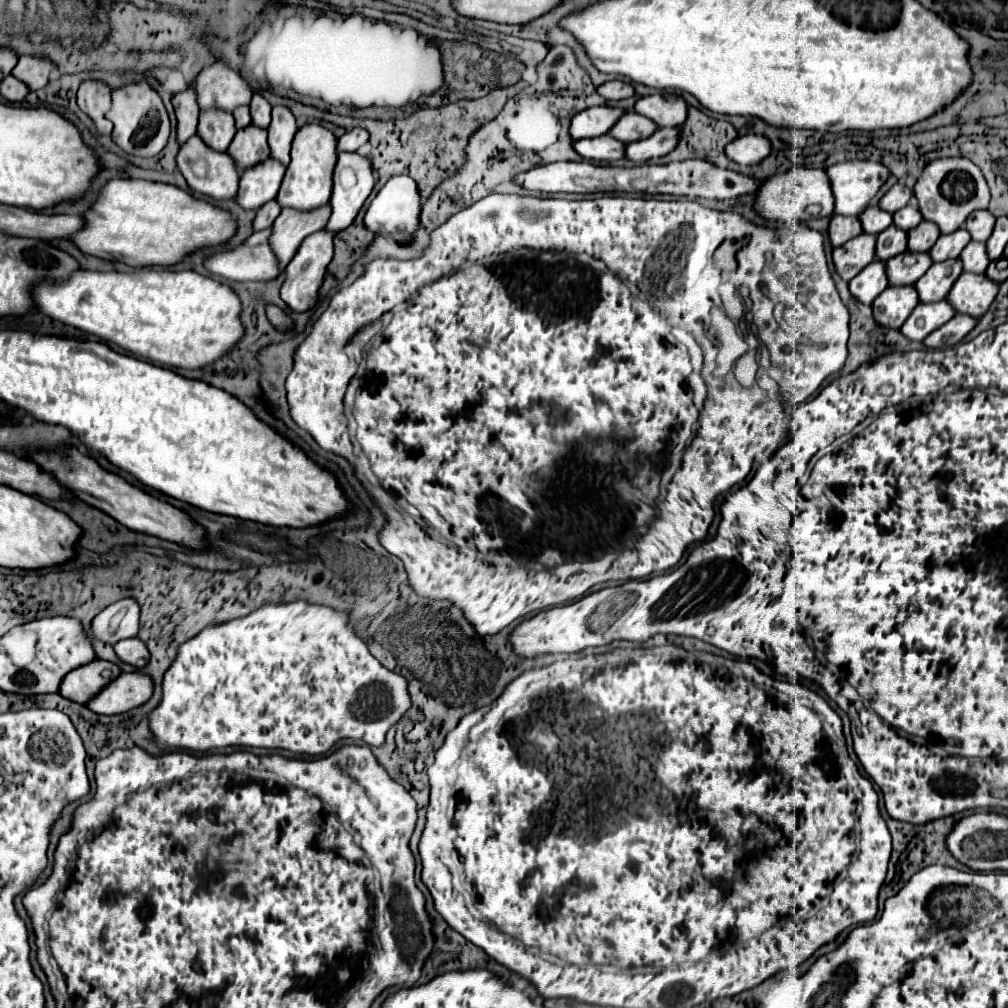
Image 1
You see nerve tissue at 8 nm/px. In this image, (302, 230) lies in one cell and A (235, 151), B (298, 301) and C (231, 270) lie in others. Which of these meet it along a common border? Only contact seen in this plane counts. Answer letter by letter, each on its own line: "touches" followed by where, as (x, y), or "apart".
A: apart
B: touches (300, 245)
C: touches (273, 252)

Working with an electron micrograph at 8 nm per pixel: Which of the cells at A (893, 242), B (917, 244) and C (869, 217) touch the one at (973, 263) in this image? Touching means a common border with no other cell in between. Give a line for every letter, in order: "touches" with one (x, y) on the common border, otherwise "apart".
A: apart
B: apart
C: apart

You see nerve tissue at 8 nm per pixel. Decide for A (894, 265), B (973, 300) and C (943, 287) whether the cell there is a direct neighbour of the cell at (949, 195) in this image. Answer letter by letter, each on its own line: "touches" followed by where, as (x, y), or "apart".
A: apart
B: apart
C: apart

